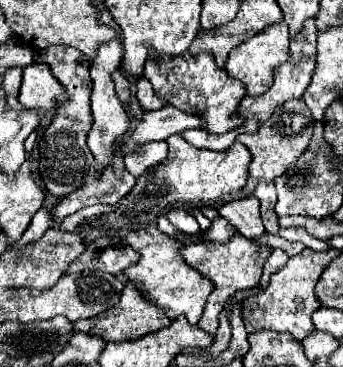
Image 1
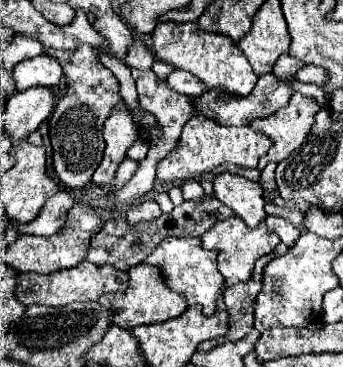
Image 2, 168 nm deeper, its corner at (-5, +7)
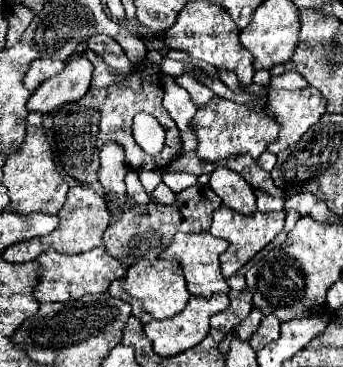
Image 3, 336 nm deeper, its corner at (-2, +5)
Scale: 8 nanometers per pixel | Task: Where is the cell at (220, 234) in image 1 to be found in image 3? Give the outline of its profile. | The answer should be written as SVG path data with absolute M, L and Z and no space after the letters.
M192 185L180 193L176 193L176 201L172 205L160 205L160 203L146 203L146 205L134 205L132 209L124 211L122 217L104 233L104 247L110 255L114 255L124 267L130 267L132 263L140 259L156 259L172 243L172 237L176 233L200 233L208 231L212 223L212 213L222 205L222 199L212 191L210 185Z

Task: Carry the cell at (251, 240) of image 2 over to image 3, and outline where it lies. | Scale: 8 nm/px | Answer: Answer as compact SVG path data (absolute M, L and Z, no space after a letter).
M220 207L214 213L212 225L210 225L210 233L222 239L228 239L230 247L220 255L220 263L222 263L222 273L234 275L244 263L248 263L260 249L264 249L284 227L284 217L286 217L286 209L282 211L270 211L270 213L260 213L254 211L252 215L242 215L238 211L232 211L228 207Z

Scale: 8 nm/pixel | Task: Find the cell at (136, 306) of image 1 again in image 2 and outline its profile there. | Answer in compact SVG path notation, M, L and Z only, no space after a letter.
M147 263L135 265L129 269L129 287L123 293L113 294L114 299L109 305L109 309L113 311L113 325L119 325L123 329L133 329L137 325L151 325L151 323L163 323L167 319L179 317L185 309L187 303L183 301L183 297L179 297L177 293L171 293L171 289L167 289L167 285L163 283L161 273Z

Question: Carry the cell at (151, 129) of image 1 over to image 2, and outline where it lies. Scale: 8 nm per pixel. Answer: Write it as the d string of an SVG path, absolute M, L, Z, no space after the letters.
M269 73L269 75L259 77L259 81L253 87L249 97L227 97L227 93L203 93L193 99L195 115L203 115L207 119L213 119L217 125L249 125L251 121L269 117L275 111L279 111L281 107L285 107L293 95L293 89L291 89L293 81L295 81L295 77L281 81L273 73Z

